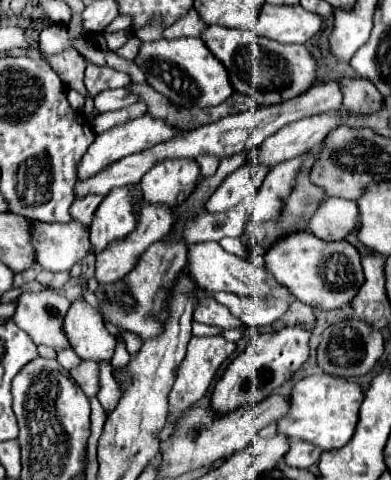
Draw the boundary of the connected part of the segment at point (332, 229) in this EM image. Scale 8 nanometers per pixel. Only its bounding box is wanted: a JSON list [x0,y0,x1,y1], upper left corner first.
[307,198,357,240]

